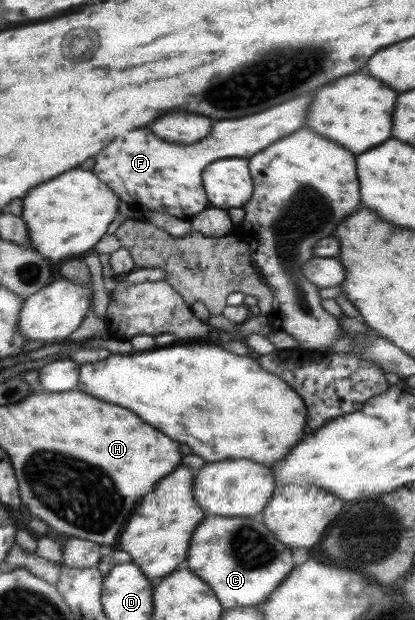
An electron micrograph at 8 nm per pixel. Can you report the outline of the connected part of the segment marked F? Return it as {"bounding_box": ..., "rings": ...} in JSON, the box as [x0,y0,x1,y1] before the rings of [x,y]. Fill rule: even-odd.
{"bounding_box":[93,96,311,220],"rings":[[[301,96],[297,100],[289,100],[285,104],[268,108],[267,112],[245,116],[241,120],[219,120],[217,124],[213,124],[213,136],[207,135],[205,140],[201,140],[197,144],[189,144],[189,146],[169,144],[169,142],[157,138],[149,128],[125,132],[123,136],[113,140],[113,144],[109,144],[109,148],[105,148],[105,152],[101,152],[101,156],[95,156],[97,162],[93,166],[93,172],[97,172],[97,176],[101,176],[101,180],[109,185],[109,188],[112,188],[113,192],[116,192],[117,196],[120,197],[120,200],[127,202],[131,208],[163,212],[189,220],[212,206],[208,196],[205,196],[203,186],[201,186],[203,170],[208,168],[211,162],[219,160],[219,158],[227,158],[227,156],[233,156],[233,158],[252,157],[257,152],[263,151],[264,148],[284,139],[285,136],[291,135],[292,132],[299,131],[308,122],[309,110],[307,110],[307,106],[309,104],[311,104],[311,96]]]}

